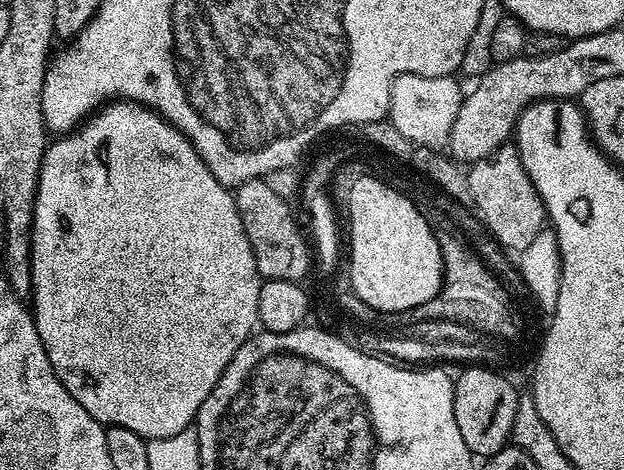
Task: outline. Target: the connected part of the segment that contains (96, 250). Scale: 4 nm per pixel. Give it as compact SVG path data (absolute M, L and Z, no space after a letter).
M117 98L106 103L92 113L88 119L78 124L73 131L58 135L46 148L41 162L41 173L38 176L37 193L34 198L33 231L30 234L30 264L31 278L33 279L31 295L33 321L37 327L39 338L45 343L47 358L51 362L59 382L63 382L63 386L67 386L71 398L75 398L75 402L79 402L79 406L83 406L83 410L87 410L87 414L91 414L91 418L95 418L102 426L127 426L127 430L135 430L135 434L139 434L147 442L155 439L171 438L172 435L179 434L180 431L190 427L196 421L199 406L203 406L203 402L207 402L207 394L211 394L211 390L215 390L215 382L219 382L223 370L227 370L227 362L231 362L231 358L235 358L239 346L243 346L243 342L247 342L258 327L259 290L263 278L255 266L253 247L243 230L243 222L237 209L236 195L226 185L219 183L215 174L211 174L211 170L207 170L203 158L199 158L199 154L194 150L193 143L178 128L171 126L153 109L134 104L131 100Z

